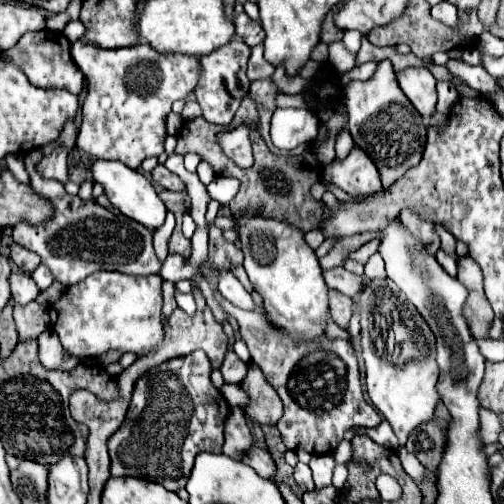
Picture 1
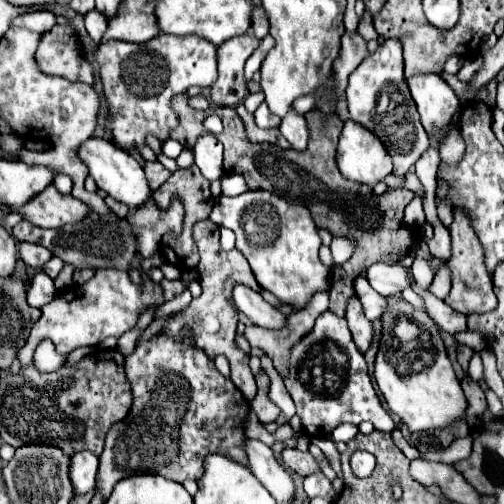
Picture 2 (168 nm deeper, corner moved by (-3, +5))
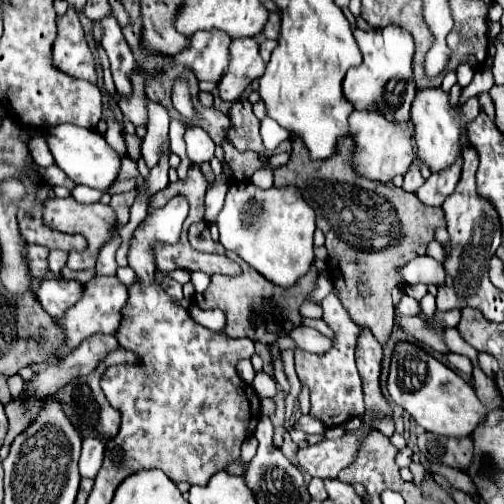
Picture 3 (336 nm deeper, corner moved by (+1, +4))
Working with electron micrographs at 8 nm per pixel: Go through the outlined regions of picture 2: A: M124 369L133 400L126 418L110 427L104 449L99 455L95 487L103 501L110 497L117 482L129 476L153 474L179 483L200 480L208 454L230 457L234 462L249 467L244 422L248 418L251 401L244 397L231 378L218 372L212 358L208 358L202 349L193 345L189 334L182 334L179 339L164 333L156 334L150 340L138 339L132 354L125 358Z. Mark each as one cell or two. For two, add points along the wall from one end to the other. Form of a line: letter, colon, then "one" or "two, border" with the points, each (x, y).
A: one

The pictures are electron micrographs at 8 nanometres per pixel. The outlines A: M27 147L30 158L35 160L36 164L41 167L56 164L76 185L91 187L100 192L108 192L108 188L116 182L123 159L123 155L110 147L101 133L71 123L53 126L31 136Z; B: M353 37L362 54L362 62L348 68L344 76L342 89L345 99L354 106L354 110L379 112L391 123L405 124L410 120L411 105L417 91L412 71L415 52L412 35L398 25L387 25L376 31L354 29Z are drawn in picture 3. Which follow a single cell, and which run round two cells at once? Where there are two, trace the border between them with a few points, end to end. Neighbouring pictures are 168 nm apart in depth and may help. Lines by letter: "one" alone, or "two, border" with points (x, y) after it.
A: two, border (42, 133), (42, 137), (47, 142), (55, 163)
B: one

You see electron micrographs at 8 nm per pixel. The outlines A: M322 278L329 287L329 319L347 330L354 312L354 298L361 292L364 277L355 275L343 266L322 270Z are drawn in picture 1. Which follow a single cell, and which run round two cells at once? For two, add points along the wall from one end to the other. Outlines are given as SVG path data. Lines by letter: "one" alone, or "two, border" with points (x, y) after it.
A: two, border (329, 288), (335, 288), (352, 299)

